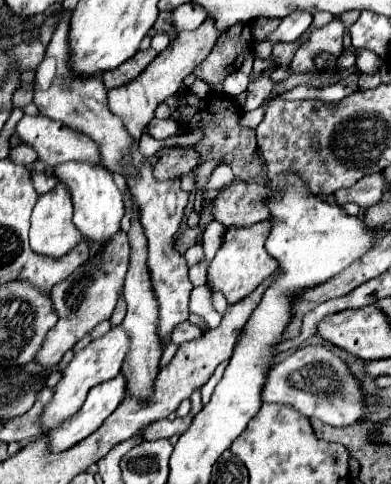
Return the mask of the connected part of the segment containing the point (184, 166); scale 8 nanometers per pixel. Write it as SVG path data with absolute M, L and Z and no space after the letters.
M166 147L160 159L156 159L154 165L154 177L158 181L164 179L180 179L192 169L200 165L202 157L196 149L182 149L182 147Z

